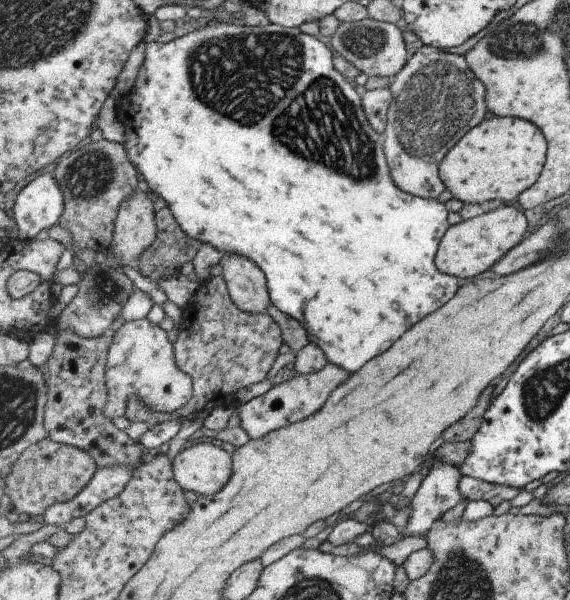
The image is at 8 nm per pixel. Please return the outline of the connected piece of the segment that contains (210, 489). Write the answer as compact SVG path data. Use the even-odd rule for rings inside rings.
M193 444L173 460L176 481L184 491L214 494L232 476L233 456L214 444Z

